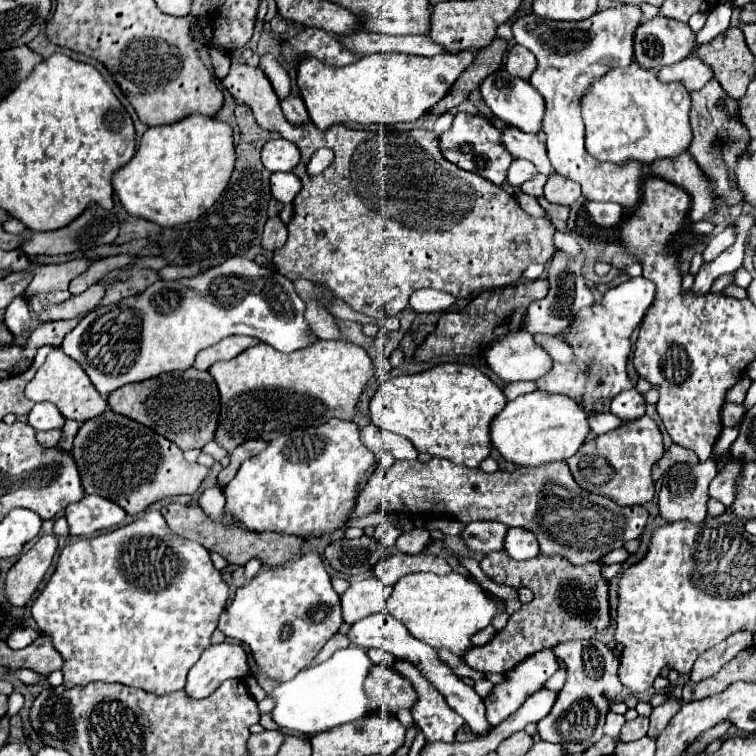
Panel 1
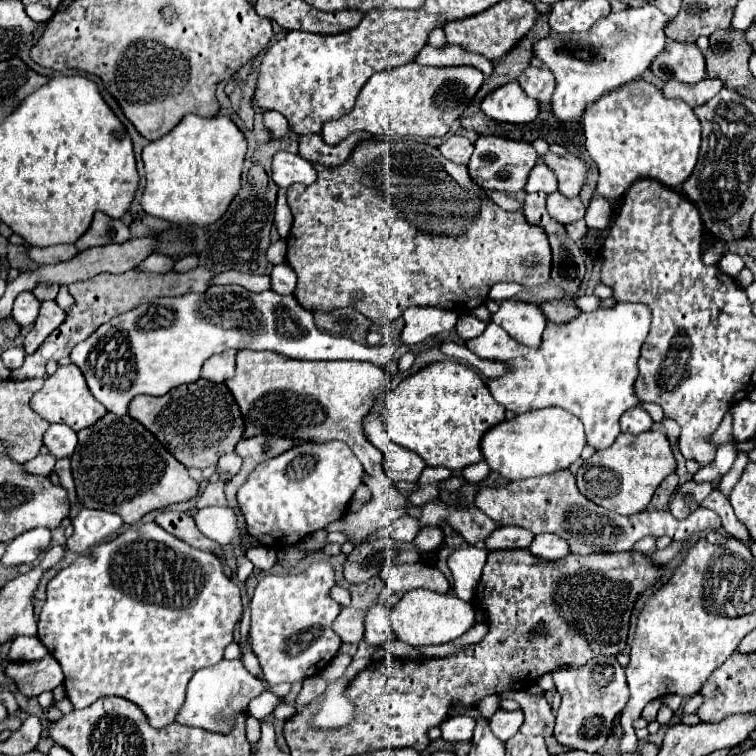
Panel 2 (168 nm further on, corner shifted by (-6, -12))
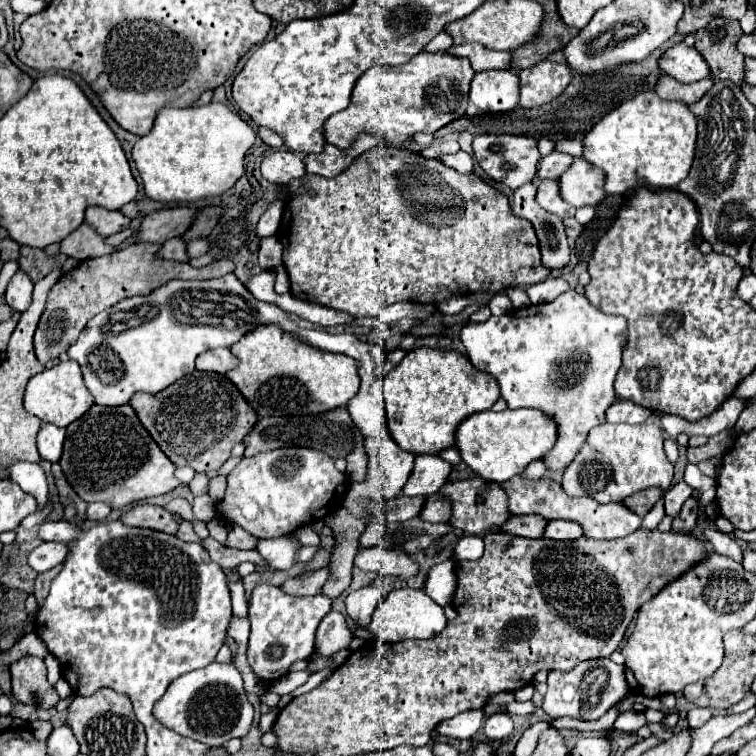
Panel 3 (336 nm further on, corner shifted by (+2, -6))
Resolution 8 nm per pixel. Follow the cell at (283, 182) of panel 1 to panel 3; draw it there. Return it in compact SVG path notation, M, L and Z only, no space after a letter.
M277 198L273 202L273 206L269 206L269 210L259 218L257 226L255 226L255 234L259 238L265 238L265 236L275 236L277 232L277 226L279 226L279 220L281 220L281 214L283 214L283 202Z

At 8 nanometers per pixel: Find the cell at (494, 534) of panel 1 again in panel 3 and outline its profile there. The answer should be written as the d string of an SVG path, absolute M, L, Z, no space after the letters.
M523 514L523 516L511 516L501 530L509 532L513 536L525 536L525 538L541 538L545 532L545 526L549 524L547 518L541 518L539 514Z

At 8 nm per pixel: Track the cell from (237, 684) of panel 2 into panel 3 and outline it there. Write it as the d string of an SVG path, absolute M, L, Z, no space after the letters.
M213 662L205 668L187 672L171 682L167 692L153 706L157 722L173 728L185 738L199 740L207 746L221 746L231 738L243 738L253 722L253 706L243 690L243 678L233 664Z

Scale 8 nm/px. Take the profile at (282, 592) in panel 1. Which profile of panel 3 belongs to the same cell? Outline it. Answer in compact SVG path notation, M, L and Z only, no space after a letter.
M259 584L249 602L251 636L247 648L247 664L263 682L273 682L289 672L295 660L305 660L315 650L315 630L323 616L331 610L327 596L289 596L277 586Z

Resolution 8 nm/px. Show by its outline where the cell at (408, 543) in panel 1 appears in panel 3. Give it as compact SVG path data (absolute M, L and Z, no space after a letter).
M431 494L425 502L421 518L427 522L447 522L451 518L449 498L441 498L441 494Z

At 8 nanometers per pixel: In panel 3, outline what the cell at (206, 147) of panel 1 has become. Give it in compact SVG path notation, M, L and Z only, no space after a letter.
M209 102L199 108L161 108L155 116L153 130L133 146L133 160L141 174L145 194L159 202L193 202L199 198L221 196L243 176L243 158L255 144L255 136L255 128L221 102Z

